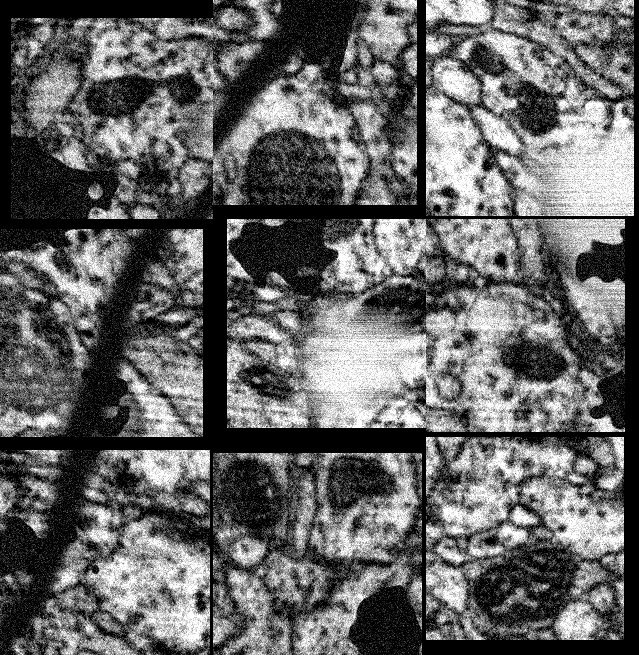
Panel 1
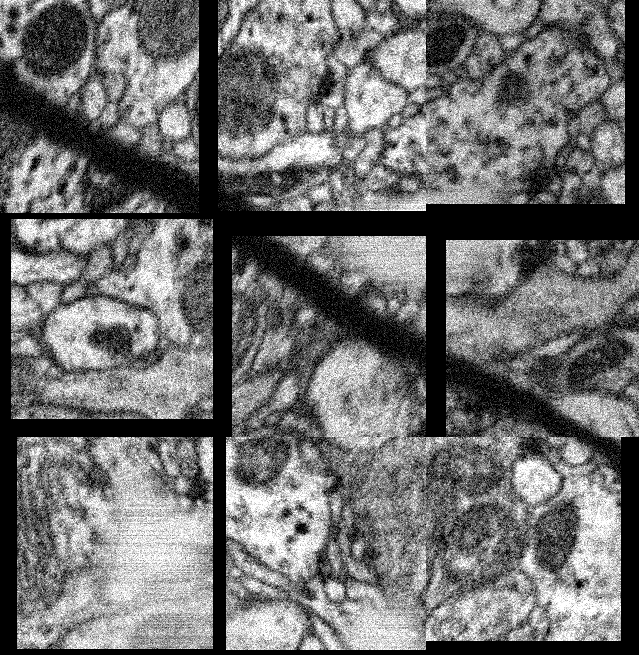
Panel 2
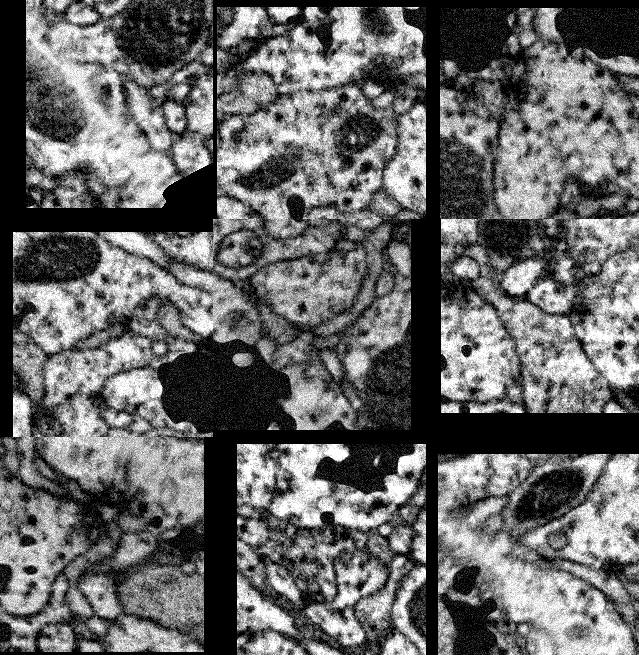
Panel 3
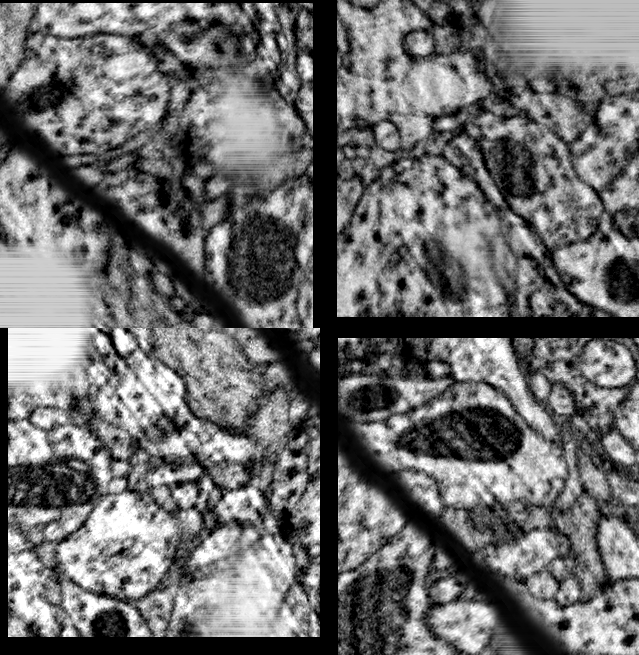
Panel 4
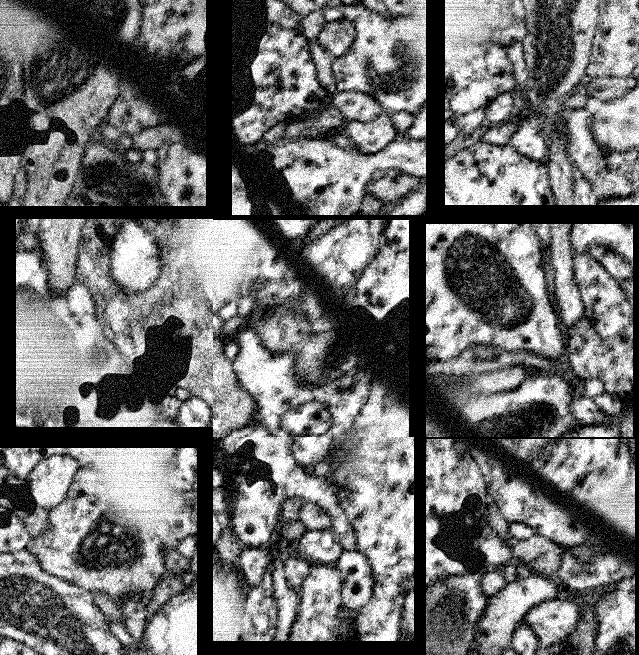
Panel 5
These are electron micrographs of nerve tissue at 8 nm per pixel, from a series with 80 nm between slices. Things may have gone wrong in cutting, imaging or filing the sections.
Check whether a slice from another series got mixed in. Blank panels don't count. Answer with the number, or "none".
2

